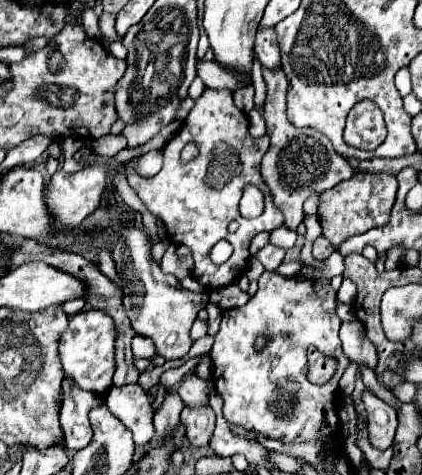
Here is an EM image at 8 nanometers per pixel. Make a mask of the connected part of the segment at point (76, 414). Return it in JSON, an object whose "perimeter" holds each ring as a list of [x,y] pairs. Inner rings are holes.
{"perimeter":[[[63,378],[63,404],[61,404],[61,426],[65,432],[65,442],[69,450],[81,450],[91,442],[93,430],[89,426],[87,414],[101,406],[105,398],[101,394],[81,390],[71,378]]]}

